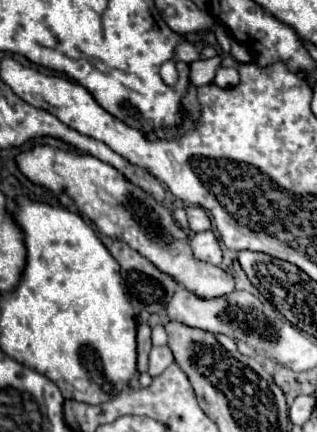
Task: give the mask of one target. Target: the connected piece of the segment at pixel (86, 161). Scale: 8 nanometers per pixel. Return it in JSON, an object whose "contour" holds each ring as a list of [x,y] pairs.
{"contour":[[[37,145],[31,151],[21,153],[17,157],[17,165],[33,183],[51,191],[67,193],[75,201],[77,209],[89,217],[103,235],[125,241],[131,249],[139,251],[157,269],[169,273],[179,285],[187,287],[197,297],[213,299],[231,295],[235,291],[233,277],[225,269],[193,259],[189,237],[175,223],[173,215],[163,207],[163,203],[155,201],[149,193],[127,181],[115,167],[91,155],[51,149],[49,145]]]}

